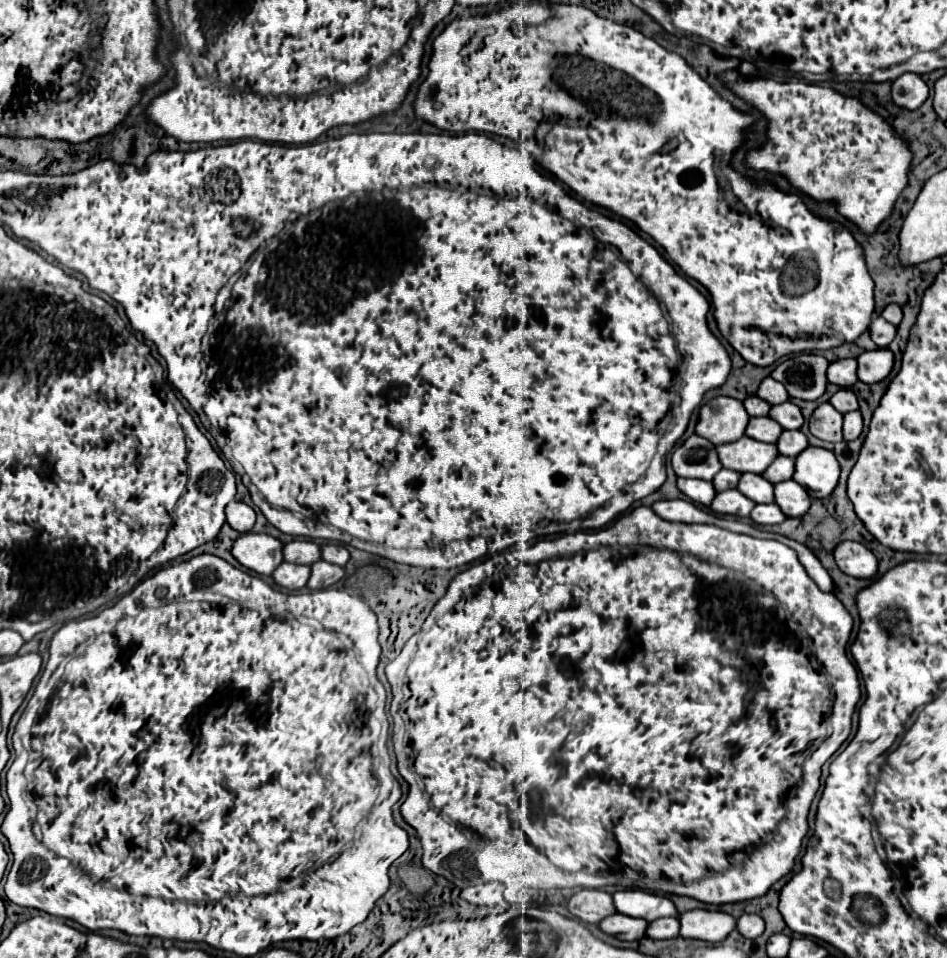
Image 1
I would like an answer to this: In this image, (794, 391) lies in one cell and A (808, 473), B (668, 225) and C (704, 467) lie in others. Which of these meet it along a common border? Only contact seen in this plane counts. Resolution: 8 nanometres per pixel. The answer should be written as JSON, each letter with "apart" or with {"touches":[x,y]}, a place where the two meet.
{"A":"apart","B":{"touches":[798,352]},"C":"apart"}

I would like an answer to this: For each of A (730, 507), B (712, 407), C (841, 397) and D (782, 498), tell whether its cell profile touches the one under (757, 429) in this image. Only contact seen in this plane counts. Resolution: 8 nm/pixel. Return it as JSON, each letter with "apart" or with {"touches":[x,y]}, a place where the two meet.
{"A":"apart","B":{"touches":[747,425]},"C":"apart","D":"apart"}

